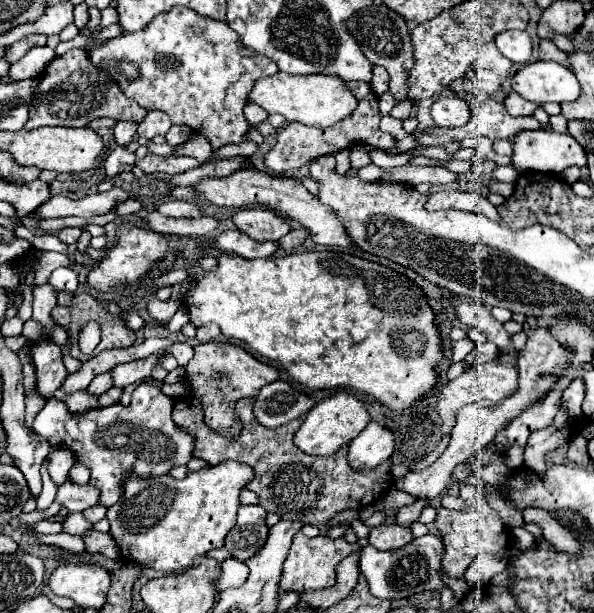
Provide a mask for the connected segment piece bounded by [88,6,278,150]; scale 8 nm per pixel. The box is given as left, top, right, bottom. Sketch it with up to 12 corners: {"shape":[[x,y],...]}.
{"shape":[[184,6],[88,46],[128,98],[240,144],[276,62]]}

